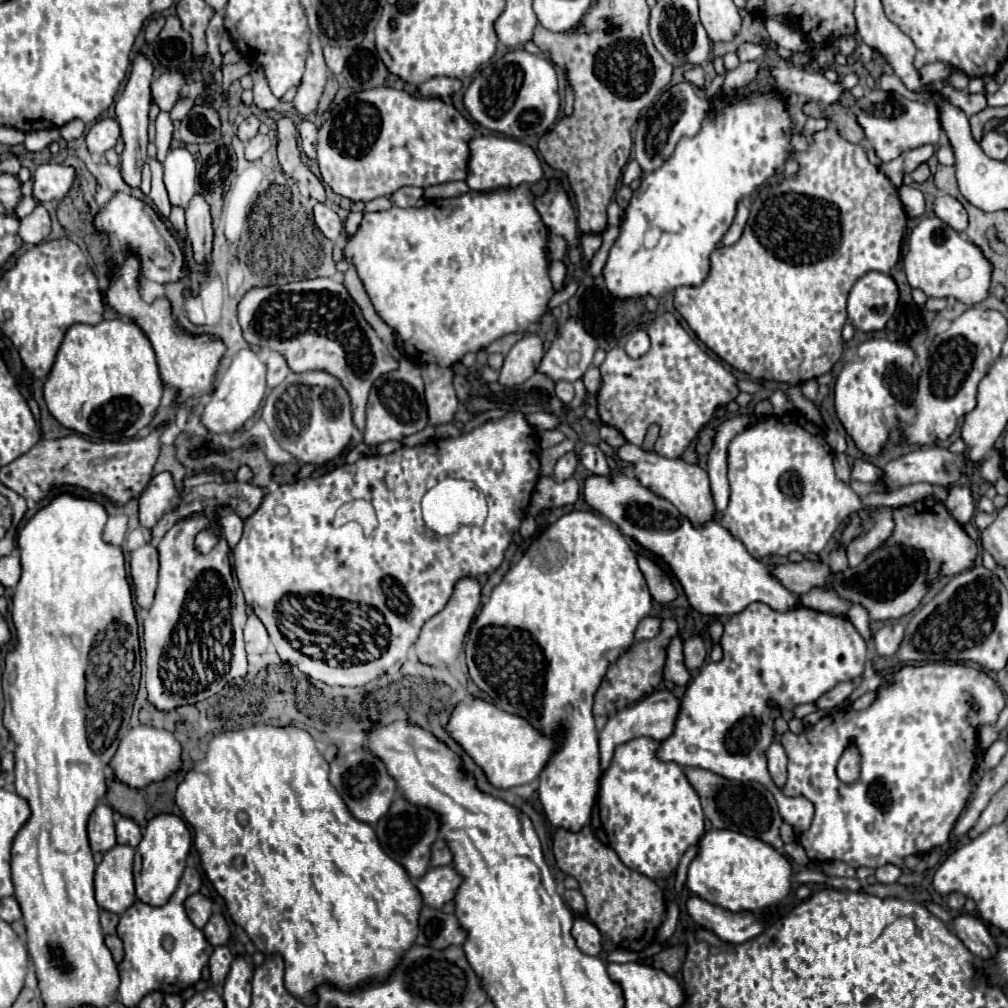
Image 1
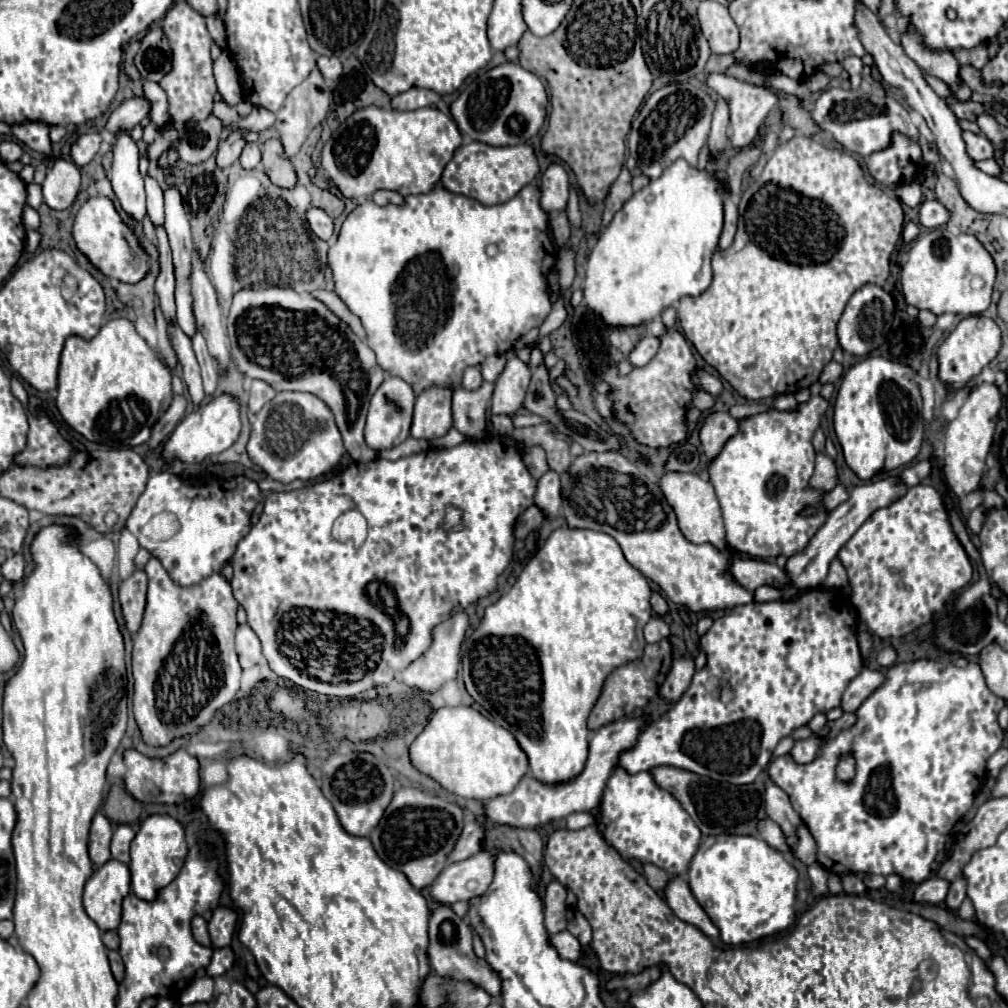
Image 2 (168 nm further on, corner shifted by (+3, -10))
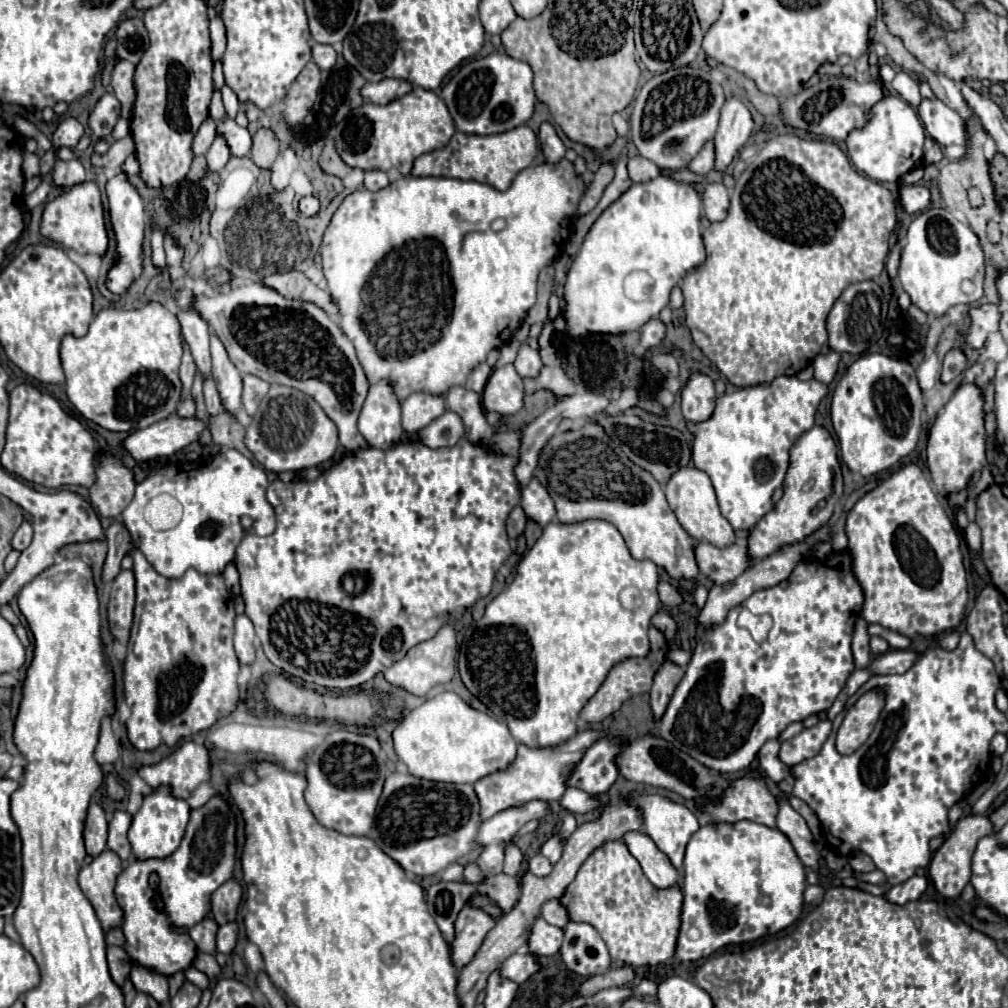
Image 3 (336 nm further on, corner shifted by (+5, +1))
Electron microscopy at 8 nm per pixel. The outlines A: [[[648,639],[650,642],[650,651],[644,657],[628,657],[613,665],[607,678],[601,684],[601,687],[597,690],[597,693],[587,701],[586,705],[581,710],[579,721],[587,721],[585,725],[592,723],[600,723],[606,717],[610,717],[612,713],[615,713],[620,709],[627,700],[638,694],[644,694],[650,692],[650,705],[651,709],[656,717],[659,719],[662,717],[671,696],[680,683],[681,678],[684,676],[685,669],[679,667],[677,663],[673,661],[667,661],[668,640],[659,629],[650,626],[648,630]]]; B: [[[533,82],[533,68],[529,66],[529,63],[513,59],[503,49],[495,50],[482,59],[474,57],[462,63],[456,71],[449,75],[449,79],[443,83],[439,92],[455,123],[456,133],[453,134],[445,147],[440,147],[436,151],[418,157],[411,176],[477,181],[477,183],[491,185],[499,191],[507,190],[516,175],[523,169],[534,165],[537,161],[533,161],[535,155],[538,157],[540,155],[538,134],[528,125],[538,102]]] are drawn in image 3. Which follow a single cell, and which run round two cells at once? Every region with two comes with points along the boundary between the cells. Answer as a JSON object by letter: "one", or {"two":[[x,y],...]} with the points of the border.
{"A":{"two":[[666,660],[656,670],[649,689],[650,691]]},"B":{"two":[[527,124],[521,124],[494,134],[456,131]]}}

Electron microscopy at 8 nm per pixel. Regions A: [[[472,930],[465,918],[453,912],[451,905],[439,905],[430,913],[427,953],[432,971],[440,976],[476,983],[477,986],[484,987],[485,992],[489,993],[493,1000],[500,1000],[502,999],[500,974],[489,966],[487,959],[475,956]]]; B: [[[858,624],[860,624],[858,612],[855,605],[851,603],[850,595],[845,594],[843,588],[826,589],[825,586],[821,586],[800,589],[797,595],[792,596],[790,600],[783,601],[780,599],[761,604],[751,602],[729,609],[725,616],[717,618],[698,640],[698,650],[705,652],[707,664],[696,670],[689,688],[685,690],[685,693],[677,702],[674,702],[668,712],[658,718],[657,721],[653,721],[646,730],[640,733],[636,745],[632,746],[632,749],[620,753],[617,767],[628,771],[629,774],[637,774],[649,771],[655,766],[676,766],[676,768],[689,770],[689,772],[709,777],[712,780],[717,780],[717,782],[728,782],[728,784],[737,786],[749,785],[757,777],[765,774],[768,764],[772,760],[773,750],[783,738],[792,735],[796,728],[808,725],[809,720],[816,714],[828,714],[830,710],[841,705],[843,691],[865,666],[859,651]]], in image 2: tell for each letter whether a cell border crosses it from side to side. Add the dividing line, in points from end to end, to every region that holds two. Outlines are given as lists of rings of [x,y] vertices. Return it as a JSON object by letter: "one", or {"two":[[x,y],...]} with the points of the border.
{"A":"one","B":"one"}

